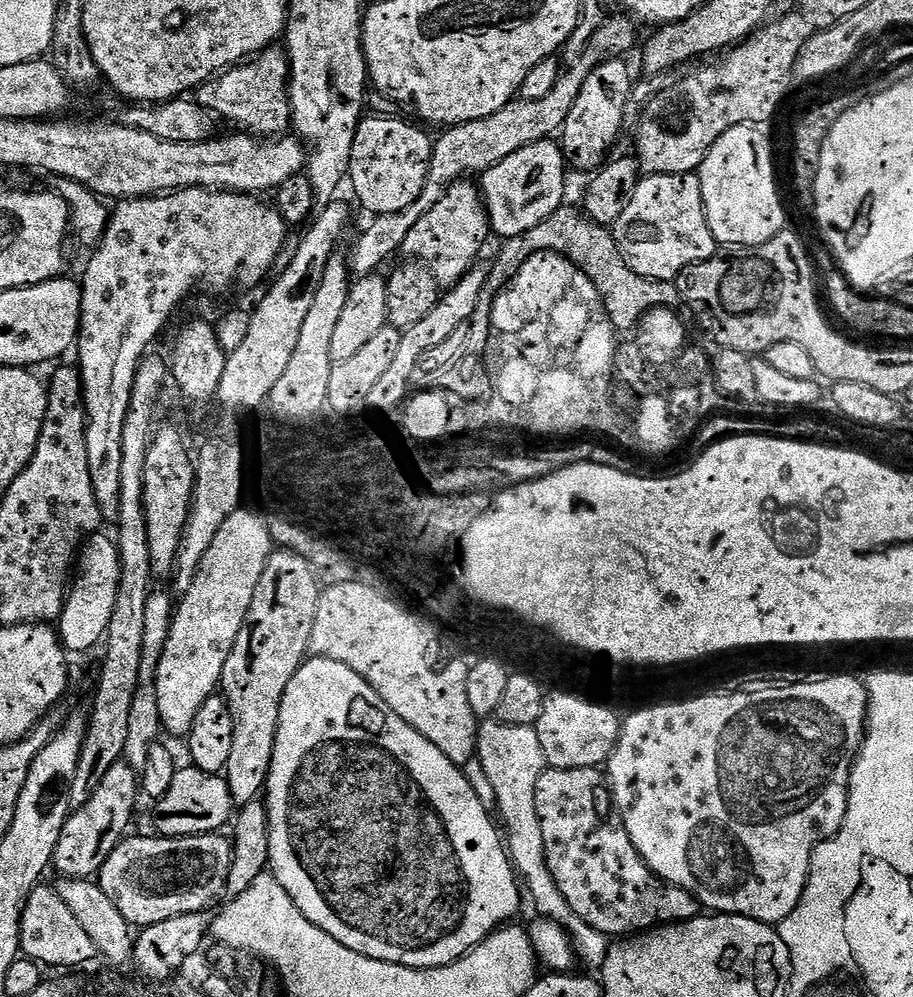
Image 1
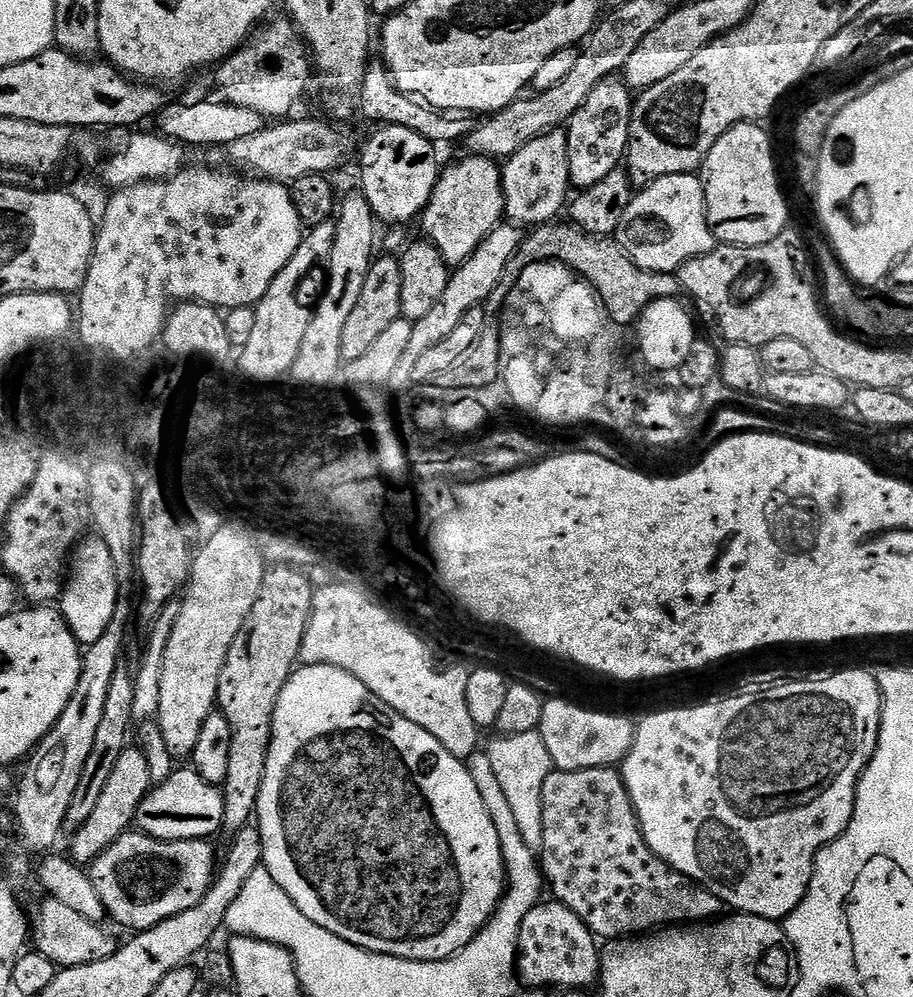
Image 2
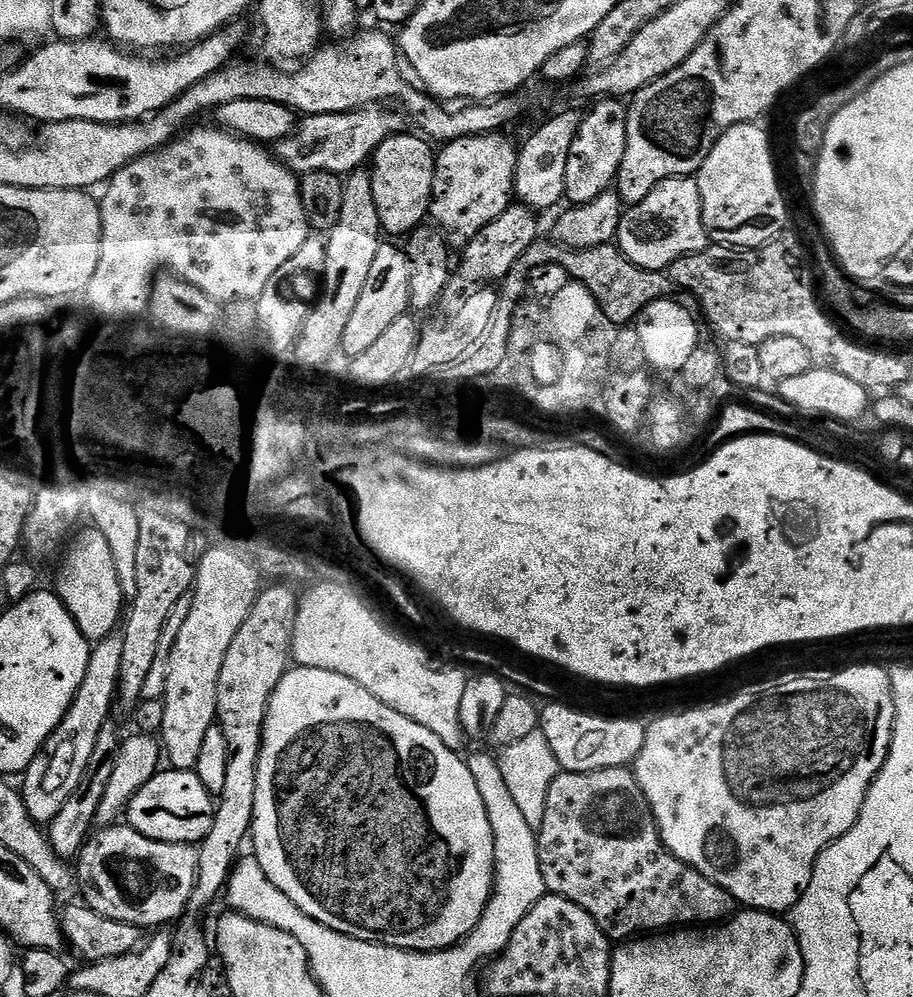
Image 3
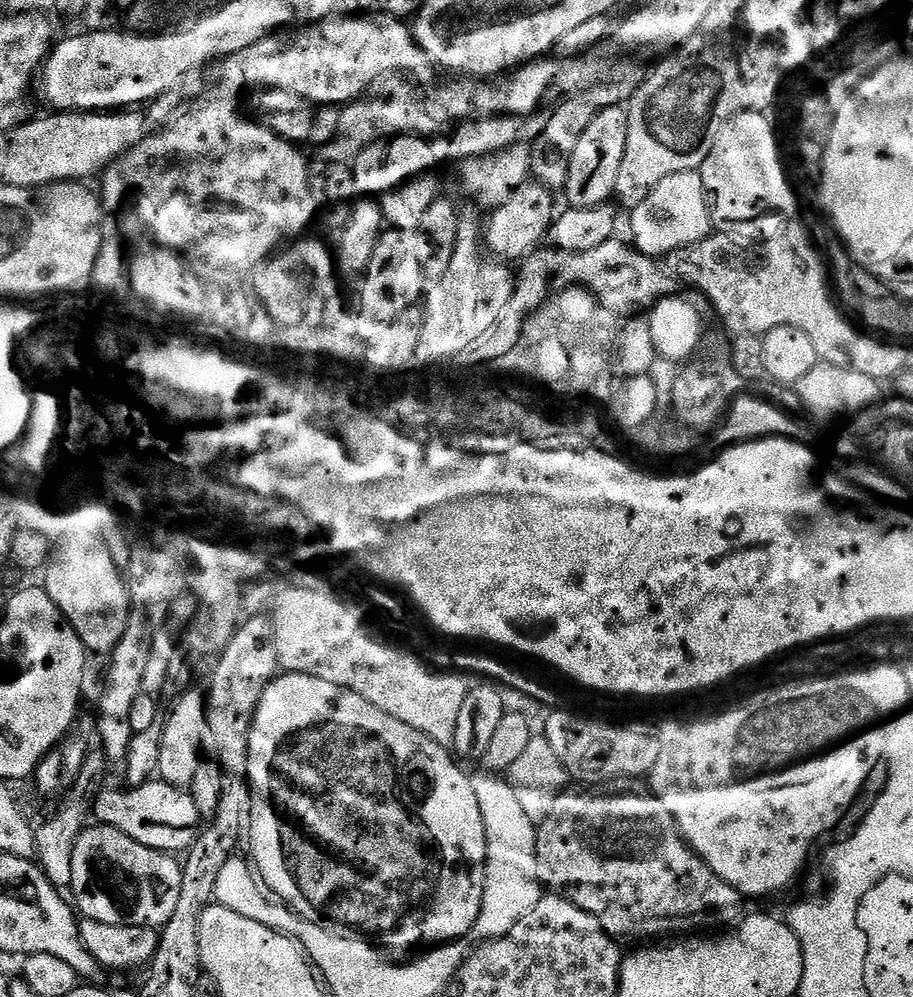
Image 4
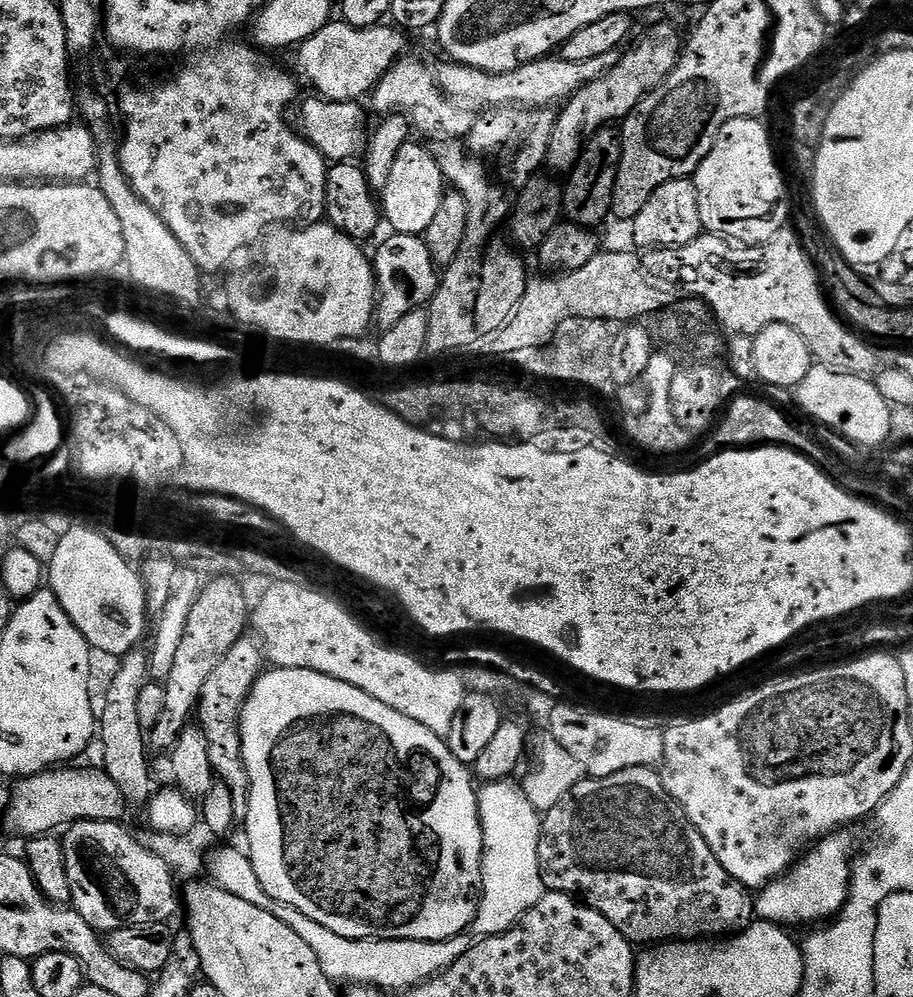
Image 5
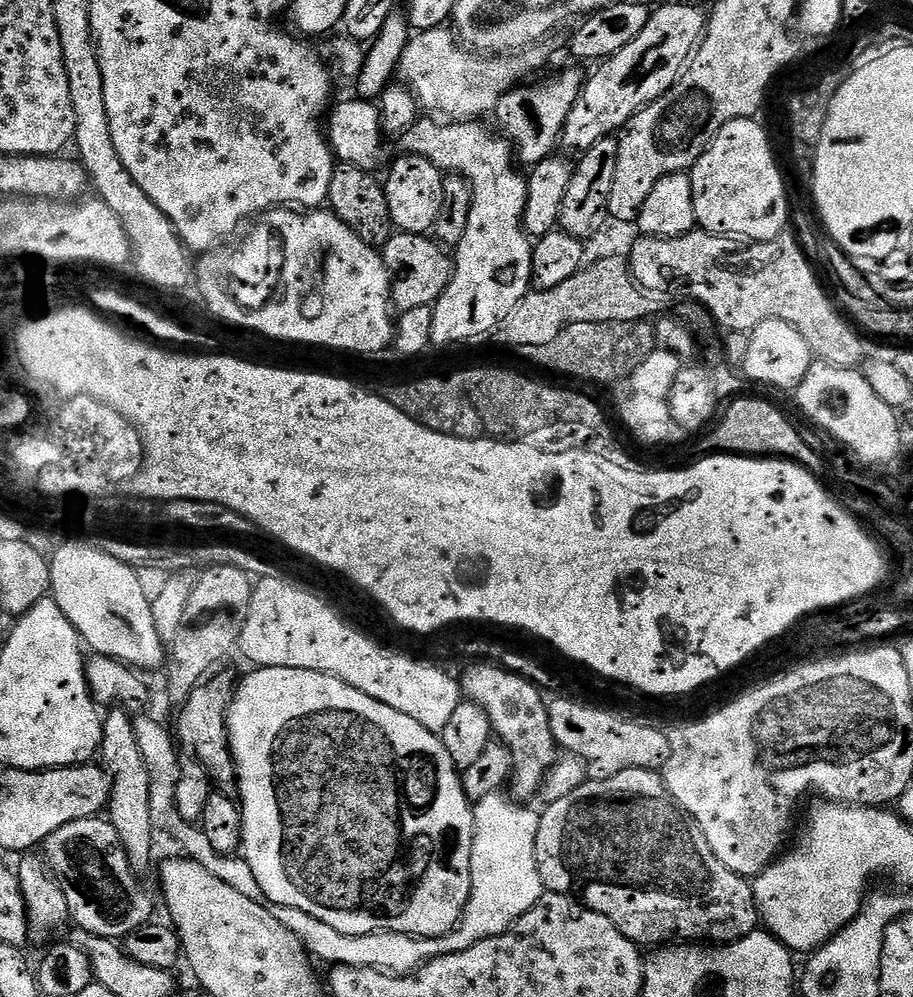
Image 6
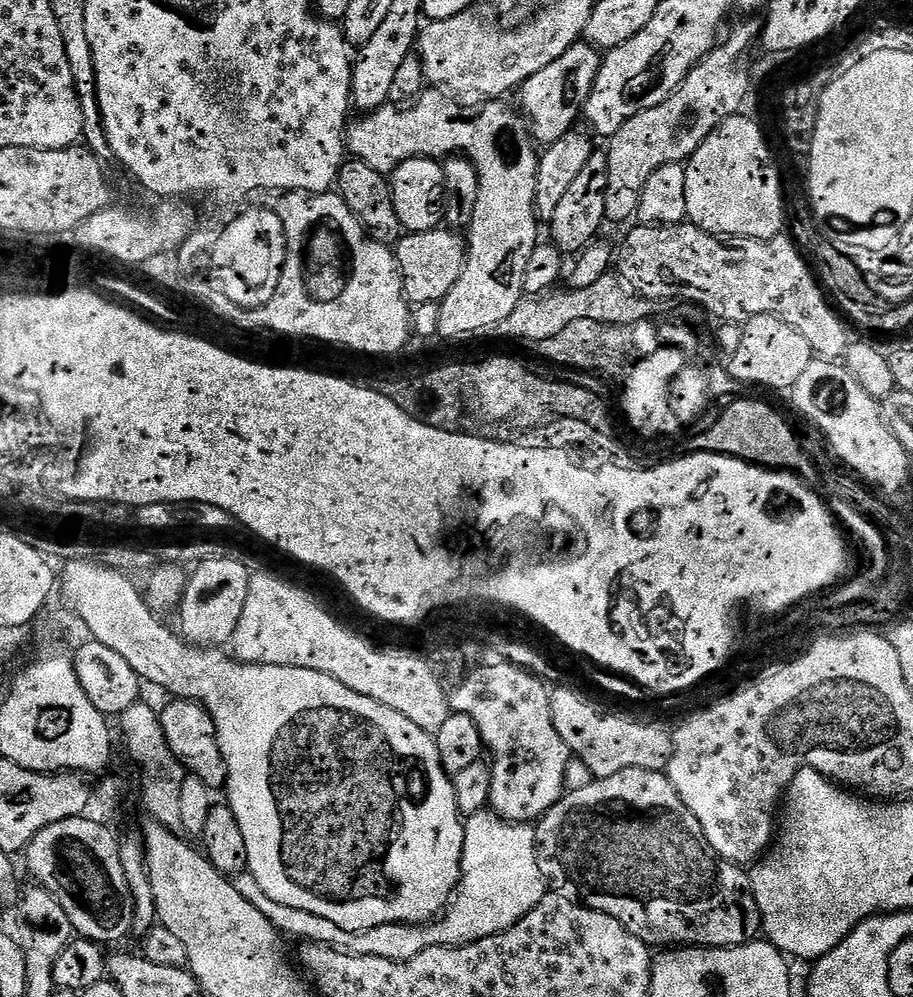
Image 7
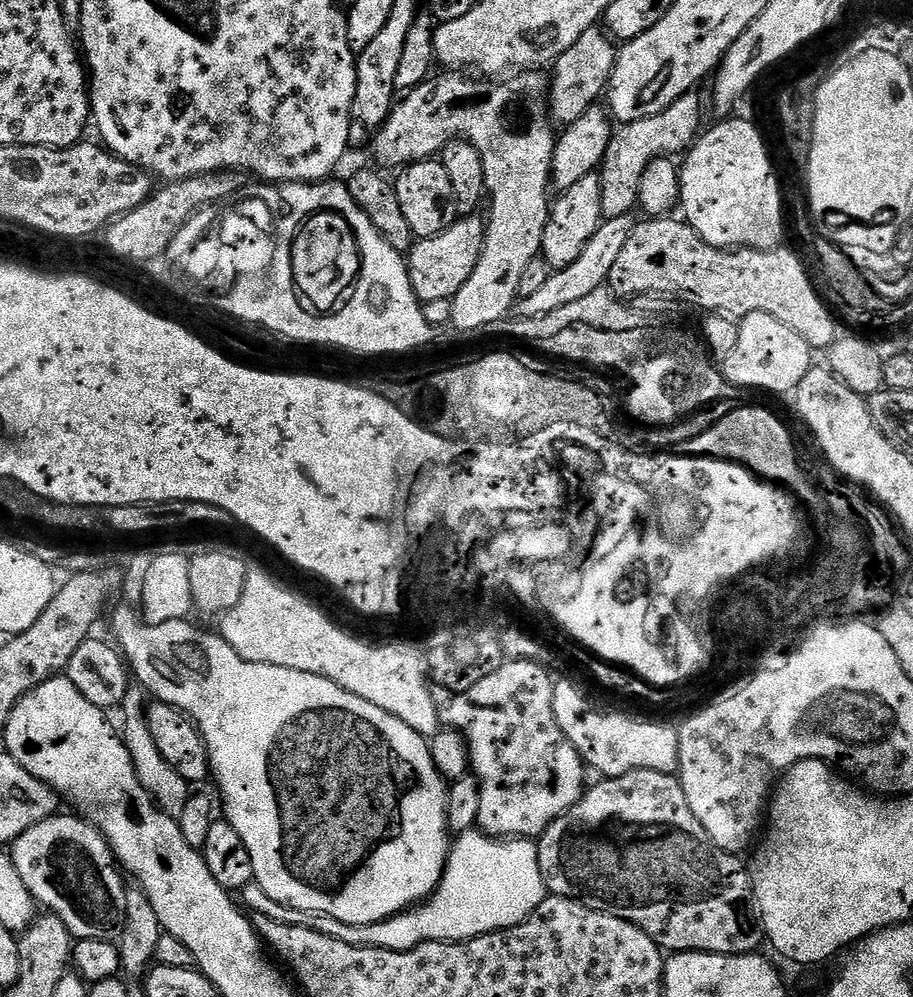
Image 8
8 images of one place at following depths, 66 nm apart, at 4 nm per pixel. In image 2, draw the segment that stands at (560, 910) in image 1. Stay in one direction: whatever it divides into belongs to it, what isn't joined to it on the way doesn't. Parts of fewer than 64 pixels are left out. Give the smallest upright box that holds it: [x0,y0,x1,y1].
[486,731,554,850]

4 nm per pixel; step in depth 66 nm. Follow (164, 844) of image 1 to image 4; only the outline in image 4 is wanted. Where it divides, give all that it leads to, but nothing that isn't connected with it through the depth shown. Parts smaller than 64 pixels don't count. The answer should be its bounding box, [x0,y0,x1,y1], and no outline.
[70,826,184,930]

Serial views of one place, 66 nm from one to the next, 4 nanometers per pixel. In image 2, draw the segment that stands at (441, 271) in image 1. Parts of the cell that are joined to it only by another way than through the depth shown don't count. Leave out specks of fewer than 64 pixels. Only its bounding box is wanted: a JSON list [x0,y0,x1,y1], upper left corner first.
[422,155,505,270]

